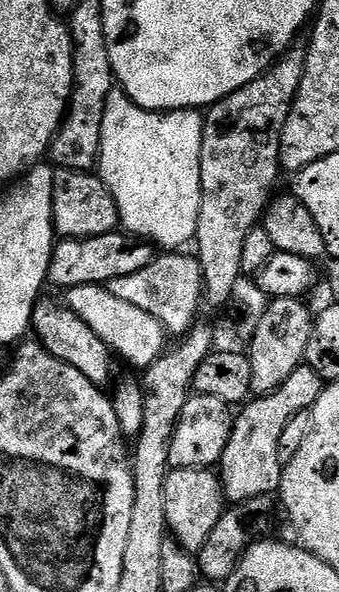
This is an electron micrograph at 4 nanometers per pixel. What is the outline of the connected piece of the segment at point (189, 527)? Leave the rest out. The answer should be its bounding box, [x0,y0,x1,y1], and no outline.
[165,468,225,555]

